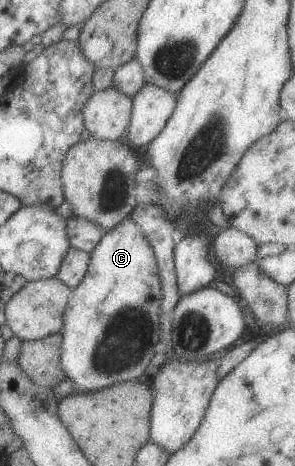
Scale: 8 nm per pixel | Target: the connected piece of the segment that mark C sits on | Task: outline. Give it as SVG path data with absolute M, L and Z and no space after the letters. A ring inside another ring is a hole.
M136 218L127 219L110 231L92 254L89 275L74 290L66 312L64 329L63 364L65 373L73 381L74 392L93 393L120 383L143 380L150 376L154 359L158 356L157 344L162 340L162 308L164 300L160 264L147 232L137 224Z

